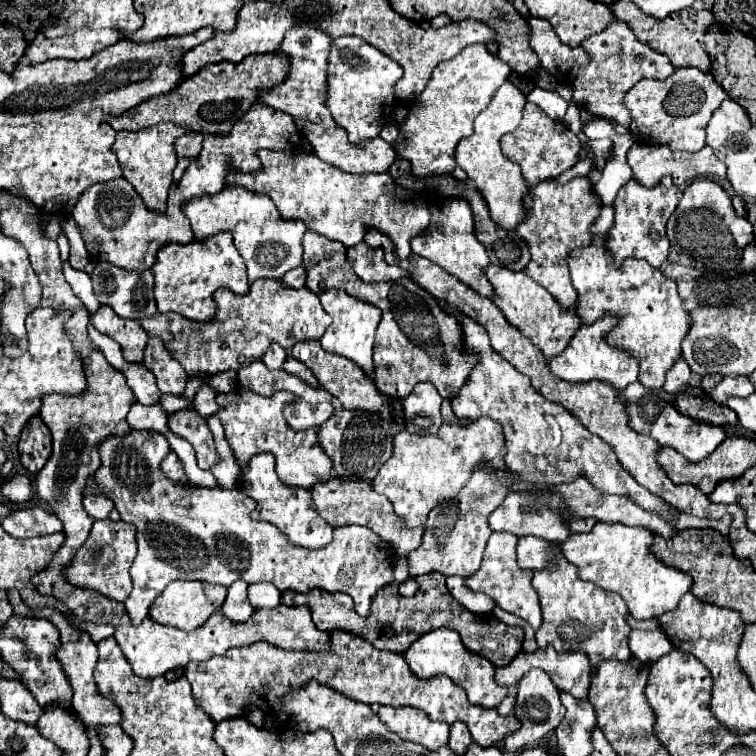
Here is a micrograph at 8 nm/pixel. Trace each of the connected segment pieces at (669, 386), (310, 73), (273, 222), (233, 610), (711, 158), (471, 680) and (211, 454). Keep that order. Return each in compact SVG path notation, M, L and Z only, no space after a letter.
M678 359L672 365L670 373L666 373L664 391L672 393L672 395L678 395L678 393L682 393L682 389L686 389L688 381L690 381L690 367L688 367L688 363L684 359Z
M296 25L290 29L282 41L282 51L290 55L292 67L288 79L278 85L276 89L270 89L262 93L260 101L264 105L270 105L276 111L290 113L296 129L302 137L306 137L314 145L314 153L326 161L328 165L338 167L344 173L362 175L362 173L386 173L392 161L396 159L394 149L382 139L376 137L374 141L366 141L366 145L352 147L346 131L332 119L328 107L326 107L326 69L328 69L328 53L330 53L330 37L318 29L300 27Z
M226 185L226 189L222 189L222 193L216 193L214 197L200 197L186 203L184 213L188 219L194 219L192 229L198 239L210 237L220 231L230 231L234 235L236 249L246 261L250 283L260 277L282 279L286 271L302 263L302 237L306 233L306 225L302 221L282 219L268 195L252 193L240 185Z
M234 581L228 587L228 597L226 597L226 601L224 601L224 605L222 605L220 611L230 621L242 623L242 621L246 621L254 613L254 607L248 603L246 589L248 589L246 581Z
M634 143L628 151L628 165L634 171L634 177L640 185L644 187L652 187L658 185L660 179L664 175L670 175L674 185L682 187L688 185L700 177L708 177L708 179L726 179L726 165L714 155L714 151L706 145L696 153L686 153L686 151L670 151L670 147L666 145L642 145L642 143Z
M432 629L432 631L424 633L418 641L414 641L408 647L408 651L404 653L404 659L406 659L408 667L412 669L412 673L420 679L432 679L438 673L448 675L456 685L462 685L462 689L466 689L466 695L472 703L482 705L482 707L498 707L508 693L506 687L502 687L494 681L496 667L488 659L484 659L476 653L470 653L462 645L460 635L452 629Z
M194 411L172 413L170 427L174 429L174 433L178 433L180 437L184 437L186 441L192 443L192 447L196 449L200 469L212 469L214 465L220 463L220 455L216 451L214 437L212 437L210 429L206 427L204 419L198 417L198 413L194 413Z

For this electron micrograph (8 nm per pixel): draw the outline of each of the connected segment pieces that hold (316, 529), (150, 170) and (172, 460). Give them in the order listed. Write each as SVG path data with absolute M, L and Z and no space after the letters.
M262 453L262 455L256 455L248 461L246 469L240 469L244 471L238 479L238 489L242 489L248 497L252 497L256 501L256 509L252 511L252 519L258 519L258 521L268 521L272 525L276 525L278 529L282 529L282 533L286 533L290 537L290 541L294 545L302 545L302 547L320 547L320 545L326 545L330 543L332 539L332 527L320 517L314 501L312 501L312 493L308 489L298 489L298 487L290 487L286 483L282 483L274 471L274 455L272 453Z
M158 123L140 131L118 131L114 153L120 161L120 167L124 171L124 177L132 183L136 193L142 197L148 209L164 211L166 209L166 197L168 189L172 185L172 171L176 167L176 155L172 153L172 143L182 137L186 129L170 123Z
M170 451L170 453L162 459L160 469L162 469L162 473L164 473L170 481L174 481L174 483L180 483L180 485L188 485L188 483L190 483L188 477L186 477L186 473L184 473L182 461L178 459L178 455L176 455L174 451Z

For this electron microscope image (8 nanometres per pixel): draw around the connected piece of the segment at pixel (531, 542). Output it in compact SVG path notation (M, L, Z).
M526 535L518 541L518 563L524 569L540 569L540 567L548 565L550 559L552 559L552 555L550 555L548 543L544 539Z

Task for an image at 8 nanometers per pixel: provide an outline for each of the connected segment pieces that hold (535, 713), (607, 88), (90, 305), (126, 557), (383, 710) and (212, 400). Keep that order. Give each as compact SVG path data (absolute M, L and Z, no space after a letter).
M532 669L518 683L518 699L516 699L514 715L522 721L522 727L518 729L518 733L510 733L510 737L506 737L506 741L504 741L504 749L510 753L518 751L524 745L540 741L546 733L554 731L562 723L564 709L562 709L556 685L550 681L550 677L542 669Z
M612 19L604 31L586 37L582 41L582 47L590 53L590 65L586 65L586 69L582 69L582 73L578 73L574 81L574 103L594 117L618 121L624 127L630 125L630 113L623 104L626 89L630 89L644 77L666 79L674 73L670 59L638 41L630 27L620 19Z
M68 261L64 263L64 279L70 283L72 291L82 299L82 303L86 305L86 309L90 309L90 313L94 313L100 305L98 305L98 299L94 297L92 293L92 285L90 285L90 277L86 273L80 273L76 269L72 269L68 265Z
M94 521L90 535L82 549L78 549L76 557L70 561L70 567L66 569L66 577L70 583L78 587L90 587L98 589L102 595L124 601L132 591L132 579L130 579L130 565L136 557L136 529L134 525L126 525L124 521Z
M380 707L378 717L402 739L420 743L426 749L440 749L448 745L450 729L446 723L436 723L414 707Z
M204 383L204 385L198 389L198 393L194 395L194 399L192 399L192 405L196 407L196 411L198 411L204 419L220 413L220 407L218 407L218 403L216 403L216 395L218 395L218 391Z

